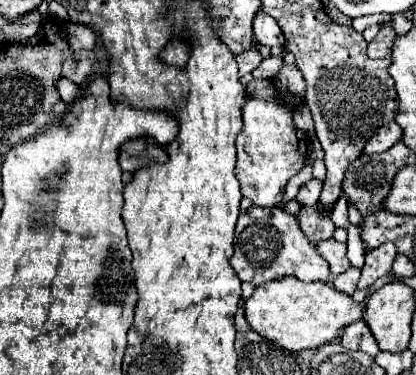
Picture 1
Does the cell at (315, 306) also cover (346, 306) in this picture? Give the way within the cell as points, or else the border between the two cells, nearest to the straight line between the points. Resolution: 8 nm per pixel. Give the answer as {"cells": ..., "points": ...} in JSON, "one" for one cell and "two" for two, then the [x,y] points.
{"cells":"one","points":[[331,305]]}

